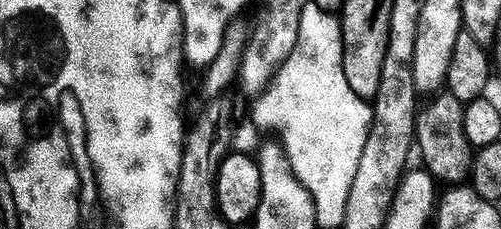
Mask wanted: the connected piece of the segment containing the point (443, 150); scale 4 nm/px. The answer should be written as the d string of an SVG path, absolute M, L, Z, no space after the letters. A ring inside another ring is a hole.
M439 93L436 98L431 98L424 106L422 103L418 107L415 116L415 146L417 154L423 157L422 169L432 178L443 184L459 184L470 175L473 157L473 147L469 140L465 140L463 131L464 103L452 94Z

